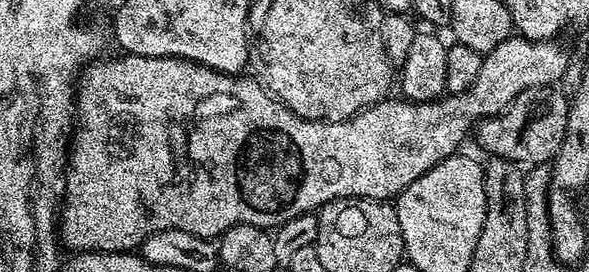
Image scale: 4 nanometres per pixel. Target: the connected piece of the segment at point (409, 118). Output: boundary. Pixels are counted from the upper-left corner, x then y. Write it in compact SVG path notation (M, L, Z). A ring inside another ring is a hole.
M510 37L504 39L495 49L484 52L479 65L479 77L463 89L463 93L446 94L431 102L410 102L404 98L386 97L366 111L352 115L341 123L314 123L312 119L304 119L285 106L279 99L273 98L256 78L238 73L228 75L198 63L175 57L143 57L142 55L118 54L118 59L101 57L92 65L80 72L75 94L75 126L71 131L71 142L67 147L67 162L63 172L65 176L65 193L59 207L59 239L70 252L111 251L114 253L133 253L151 233L163 233L163 229L183 229L183 233L195 233L195 237L216 240L224 231L235 225L255 225L266 229L276 229L282 223L291 221L291 217L299 217L316 212L336 199L380 199L396 200L411 181L419 181L427 169L439 165L447 157L458 154L461 142L469 129L480 124L482 120L495 118L502 111L508 110L524 90L536 87L552 88L560 84L569 67L569 55L560 47L560 42L544 39L523 39Z

